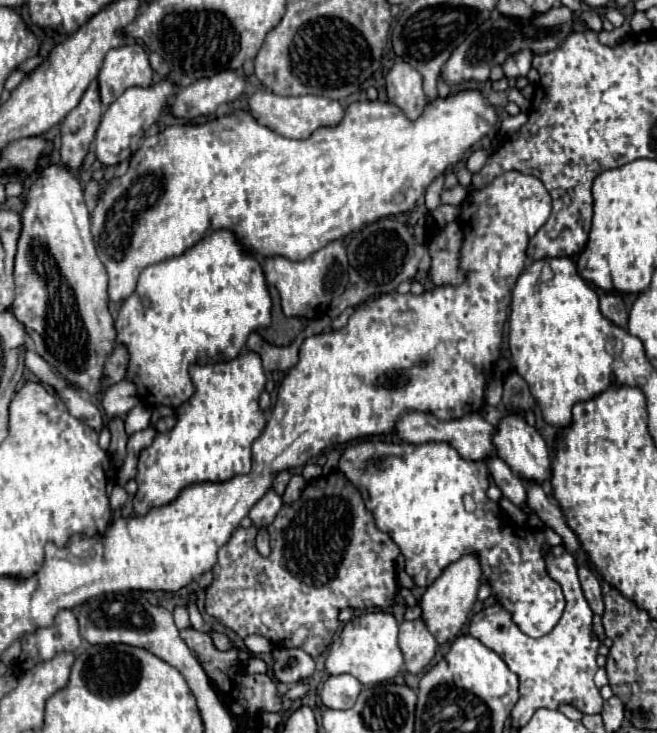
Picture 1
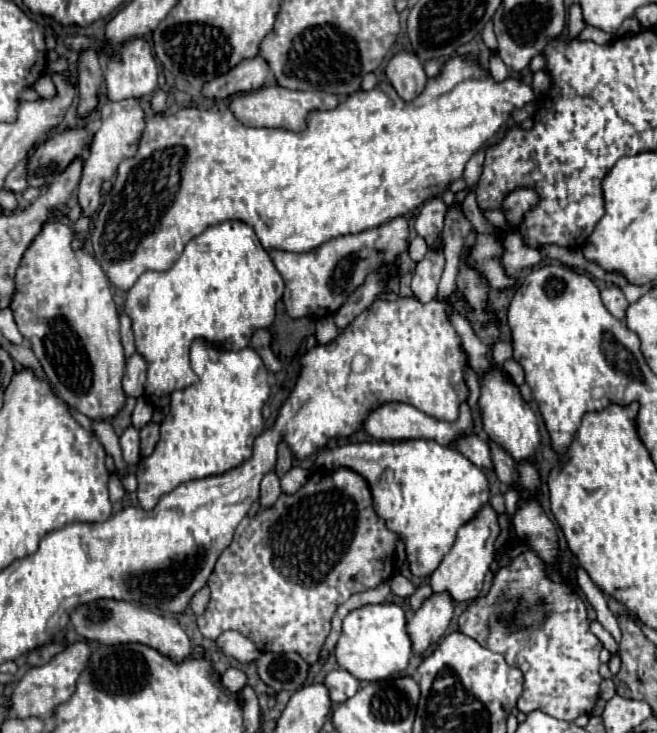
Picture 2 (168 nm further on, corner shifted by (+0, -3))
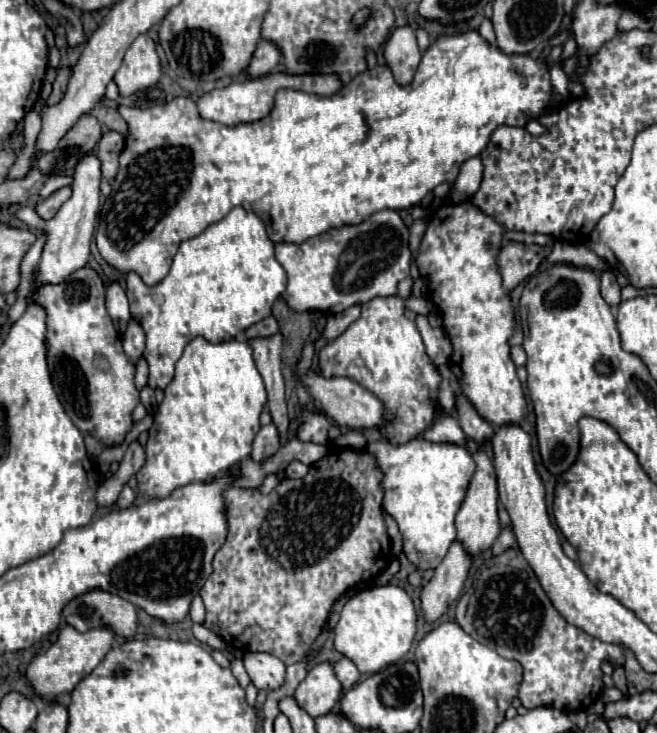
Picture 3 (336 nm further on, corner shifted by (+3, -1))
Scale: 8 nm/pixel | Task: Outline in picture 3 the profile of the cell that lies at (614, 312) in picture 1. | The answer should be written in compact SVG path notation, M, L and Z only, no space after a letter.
M612 271L600 273L600 291L602 291L604 301L612 307L612 311L616 311L620 305L620 285L618 285Z

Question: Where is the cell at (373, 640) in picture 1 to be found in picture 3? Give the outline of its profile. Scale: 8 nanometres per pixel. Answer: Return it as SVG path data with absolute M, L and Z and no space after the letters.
M378 585L354 593L334 629L334 647L352 659L362 675L378 673L384 667L400 661L412 647L416 633L416 609L412 597L398 585Z

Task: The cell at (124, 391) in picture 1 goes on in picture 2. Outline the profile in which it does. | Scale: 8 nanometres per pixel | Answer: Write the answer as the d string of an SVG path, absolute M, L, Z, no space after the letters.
M139 353L127 359L127 371L123 377L123 393L127 397L141 397L143 395L143 383L147 375L147 365Z

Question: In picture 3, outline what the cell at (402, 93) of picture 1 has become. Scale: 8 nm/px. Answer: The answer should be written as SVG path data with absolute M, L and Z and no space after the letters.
M396 27L384 47L384 59L392 69L396 83L408 85L420 65L420 49L416 45L416 35L412 27Z

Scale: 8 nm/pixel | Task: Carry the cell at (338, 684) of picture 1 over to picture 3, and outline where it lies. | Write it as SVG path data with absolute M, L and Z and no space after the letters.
M342 657L342 659L334 665L334 669L336 669L336 677L340 679L344 691L348 691L348 689L362 677L360 671L356 669L356 665L354 665L348 657Z

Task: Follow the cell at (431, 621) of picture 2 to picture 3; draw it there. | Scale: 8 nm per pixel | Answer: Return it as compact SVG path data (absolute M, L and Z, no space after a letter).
M454 541L442 563L436 567L434 577L428 581L420 595L422 609L428 621L436 621L438 617L442 617L442 613L448 611L448 605L458 599L470 563L472 557L468 555L468 551L460 541Z

